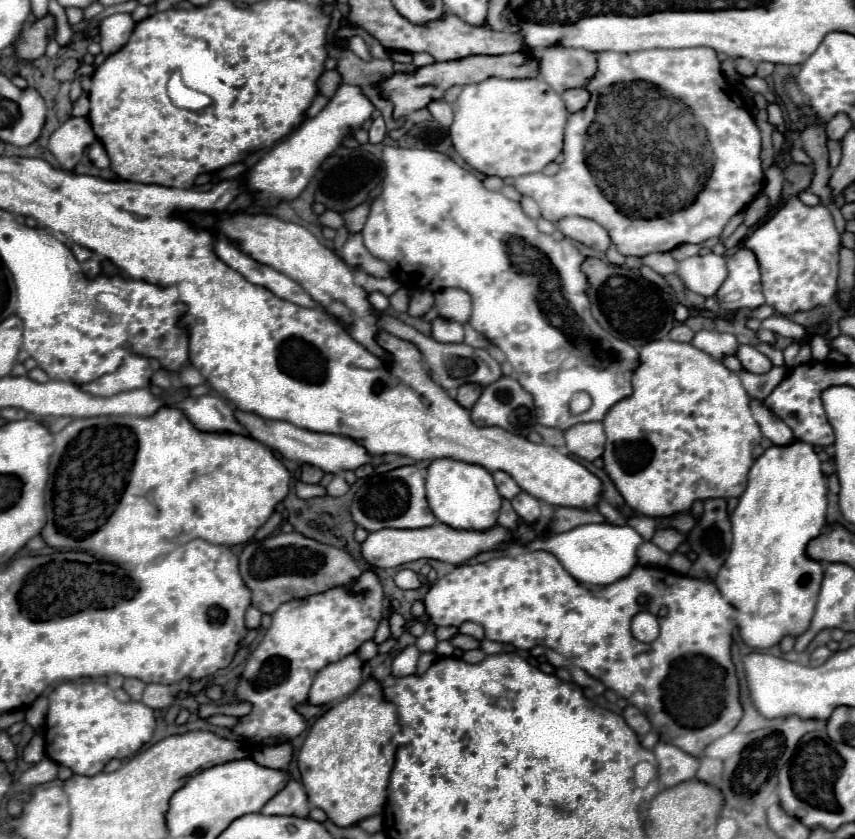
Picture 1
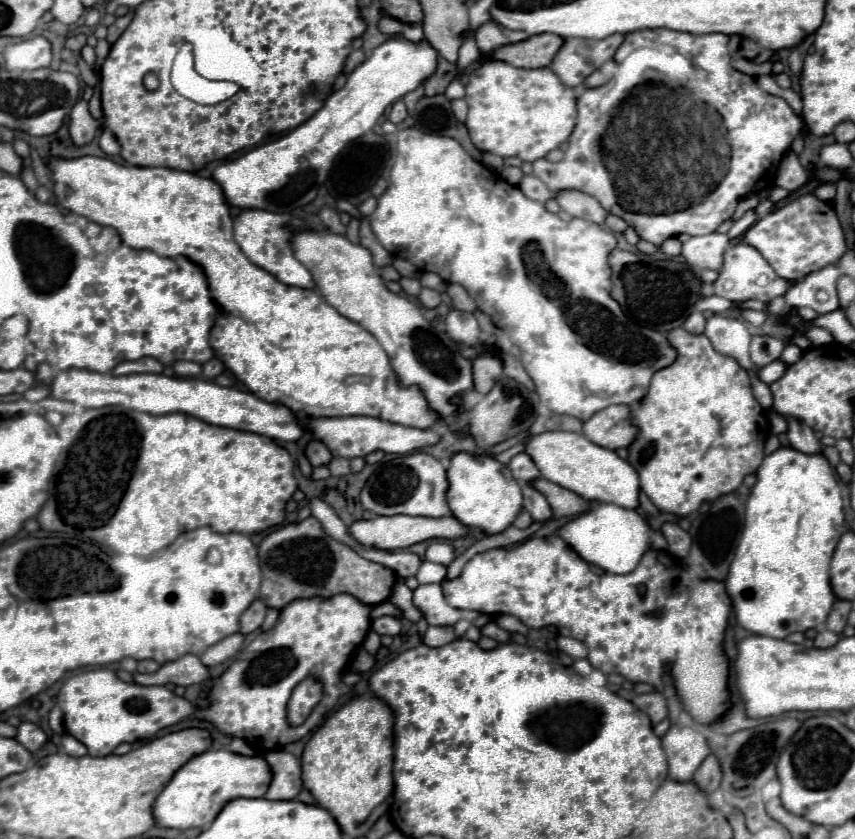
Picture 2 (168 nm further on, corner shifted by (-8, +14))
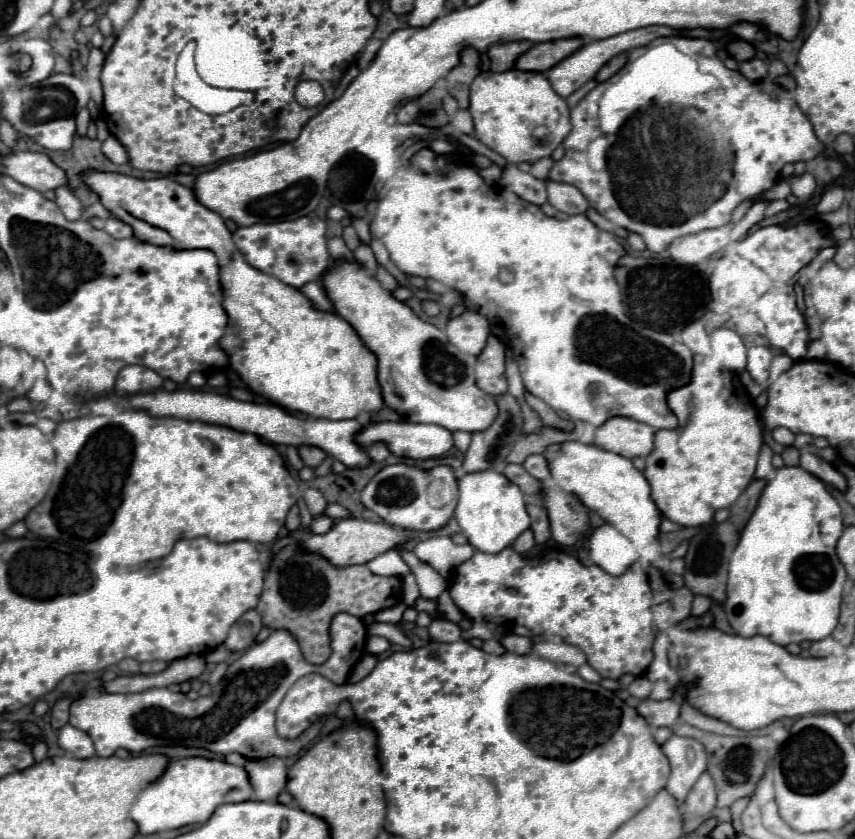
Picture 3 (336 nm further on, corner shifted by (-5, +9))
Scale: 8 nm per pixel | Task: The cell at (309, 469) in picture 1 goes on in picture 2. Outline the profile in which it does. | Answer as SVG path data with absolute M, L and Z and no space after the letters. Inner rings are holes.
M312 440L312 442L306 446L306 458L310 460L312 466L324 466L324 464L330 464L332 454L330 454L330 450L328 450L322 442Z

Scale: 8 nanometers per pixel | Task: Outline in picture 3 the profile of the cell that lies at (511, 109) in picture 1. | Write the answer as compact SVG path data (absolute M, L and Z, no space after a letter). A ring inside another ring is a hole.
M511 69L505 73L481 73L471 83L469 113L475 123L475 137L497 151L507 163L535 163L549 157L571 131L569 107L555 95L543 73Z

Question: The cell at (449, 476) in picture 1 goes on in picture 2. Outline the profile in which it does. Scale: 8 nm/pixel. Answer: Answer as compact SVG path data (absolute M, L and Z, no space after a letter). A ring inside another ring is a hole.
M456 452L450 458L446 480L448 480L446 492L448 506L452 514L468 528L480 528L486 534L498 534L506 530L514 522L516 514L522 510L520 482L514 480L510 470L506 470L506 466L492 456Z

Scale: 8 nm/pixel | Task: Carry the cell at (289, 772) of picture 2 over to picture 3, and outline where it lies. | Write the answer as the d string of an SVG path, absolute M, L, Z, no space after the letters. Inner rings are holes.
M279 757L247 761L245 771L249 775L255 801L271 801L285 789L287 765Z

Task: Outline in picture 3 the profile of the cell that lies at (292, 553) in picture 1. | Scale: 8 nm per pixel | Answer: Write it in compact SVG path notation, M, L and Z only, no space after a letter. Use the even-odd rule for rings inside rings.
M289 545L273 557L271 569L265 573L265 587L257 611L267 629L289 631L297 639L303 657L309 663L321 665L331 655L329 625L337 613L345 611L355 617L365 617L399 605L401 599L403 585L399 577L373 575L365 565L339 569L315 553L303 553L297 545Z

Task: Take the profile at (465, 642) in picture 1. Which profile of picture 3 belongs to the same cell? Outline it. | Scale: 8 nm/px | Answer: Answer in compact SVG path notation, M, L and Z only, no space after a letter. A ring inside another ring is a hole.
M505 635L501 639L501 645L511 651L511 653L517 653L517 655L529 655L531 653L531 639L529 637L519 637L519 635Z

